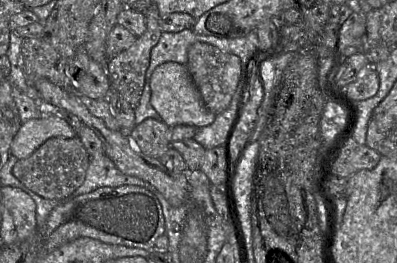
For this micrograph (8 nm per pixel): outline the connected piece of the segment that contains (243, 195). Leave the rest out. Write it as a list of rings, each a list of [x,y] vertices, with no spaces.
[[[248,136],[248,146],[238,160],[235,178],[234,192],[237,202],[237,209],[244,234],[252,234],[250,218],[250,192],[254,167],[259,150],[259,142],[250,143]]]

